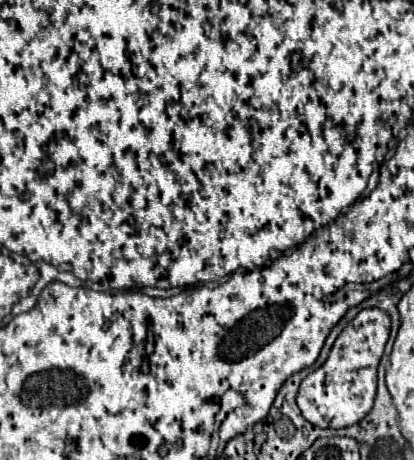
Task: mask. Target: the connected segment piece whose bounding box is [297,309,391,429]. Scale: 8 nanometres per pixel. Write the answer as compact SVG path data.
M363 309L333 343L329 359L301 381L297 405L303 417L317 427L351 427L373 407L377 391L377 365L389 339L391 319L381 309Z

